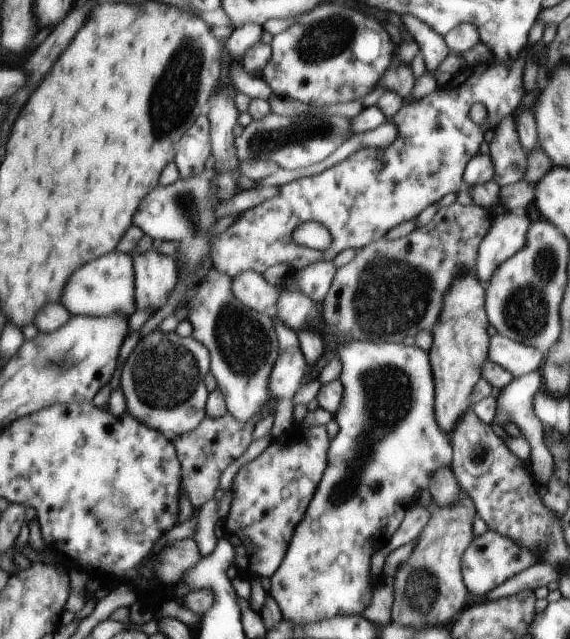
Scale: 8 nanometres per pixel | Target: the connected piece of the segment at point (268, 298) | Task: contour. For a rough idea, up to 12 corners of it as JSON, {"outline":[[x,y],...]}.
{"outline":[[242,271],[230,291],[256,313],[272,313],[282,286]]}

